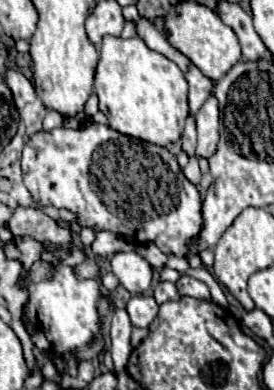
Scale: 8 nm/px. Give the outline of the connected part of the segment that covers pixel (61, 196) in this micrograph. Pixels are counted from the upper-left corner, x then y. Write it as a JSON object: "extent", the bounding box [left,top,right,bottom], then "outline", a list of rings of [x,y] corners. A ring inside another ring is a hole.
{"extent":[22,123,202,257],"outline":[[[90,123],[82,129],[58,127],[48,133],[36,133],[24,145],[22,151],[22,177],[24,185],[30,191],[32,199],[40,205],[54,205],[58,209],[68,209],[76,215],[76,223],[80,227],[90,227],[94,231],[110,231],[132,243],[154,243],[162,253],[188,257],[188,243],[202,229],[202,199],[194,183],[190,183],[182,169],[176,163],[176,157],[166,147],[156,147],[154,143],[144,143],[140,139],[132,139],[114,131],[108,125]],[[102,143],[116,143],[116,207],[108,207],[96,195],[96,187],[90,183],[90,165],[92,155]]]}

